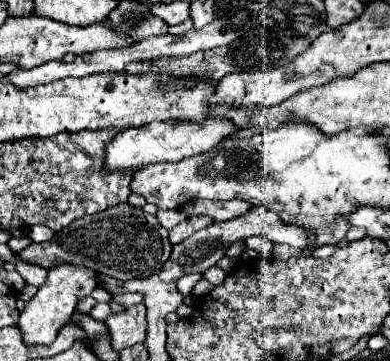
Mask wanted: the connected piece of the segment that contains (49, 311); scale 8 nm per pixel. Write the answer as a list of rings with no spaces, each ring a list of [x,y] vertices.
[[[52,266],[48,270],[46,282],[38,288],[34,298],[24,306],[20,314],[18,328],[22,330],[24,342],[28,344],[50,344],[54,342],[58,330],[70,322],[74,314],[74,306],[80,298],[90,296],[90,292],[98,286],[98,274],[94,270],[86,270],[84,266]]]

